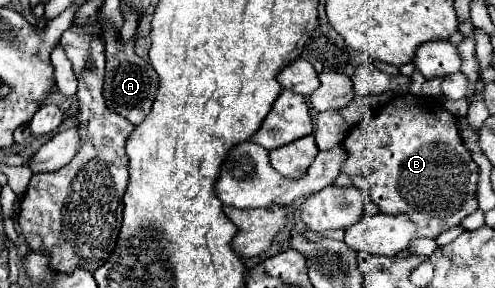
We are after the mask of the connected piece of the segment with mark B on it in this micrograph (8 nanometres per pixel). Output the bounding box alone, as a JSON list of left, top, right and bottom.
[343,95,479,239]

